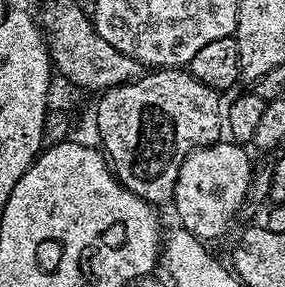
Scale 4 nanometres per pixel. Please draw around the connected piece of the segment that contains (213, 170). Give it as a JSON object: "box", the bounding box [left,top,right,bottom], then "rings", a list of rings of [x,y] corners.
{"box":[171,141,254,241],"rings":[[[217,141],[189,153],[178,169],[178,181],[174,185],[171,202],[176,203],[179,226],[201,241],[218,238],[231,225],[244,198],[249,198],[254,178],[254,166],[248,160],[245,148],[233,141],[224,142]]]}

